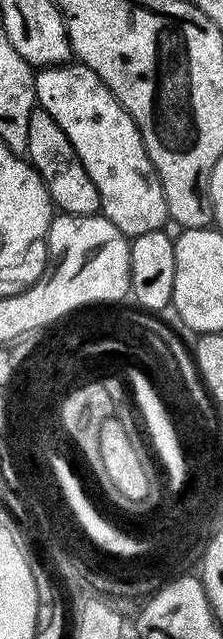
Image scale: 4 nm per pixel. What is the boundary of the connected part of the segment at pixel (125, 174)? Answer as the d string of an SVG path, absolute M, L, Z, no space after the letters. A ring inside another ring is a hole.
M68 61L58 67L45 67L35 71L35 102L69 137L85 173L93 177L101 197L99 210L122 235L134 237L153 233L168 222L165 193L161 181L145 153L141 133L129 113L107 88L106 78L89 69L84 63Z

